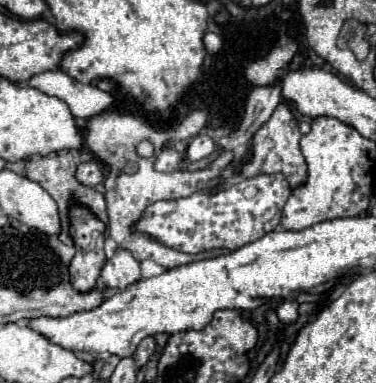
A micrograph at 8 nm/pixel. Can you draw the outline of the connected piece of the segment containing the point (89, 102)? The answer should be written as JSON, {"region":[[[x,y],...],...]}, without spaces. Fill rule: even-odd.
{"region":[[[63,71],[39,73],[29,81],[29,85],[65,101],[69,105],[69,111],[75,117],[83,117],[83,119],[99,115],[113,105],[111,93],[105,93],[95,85],[83,85]]]}

